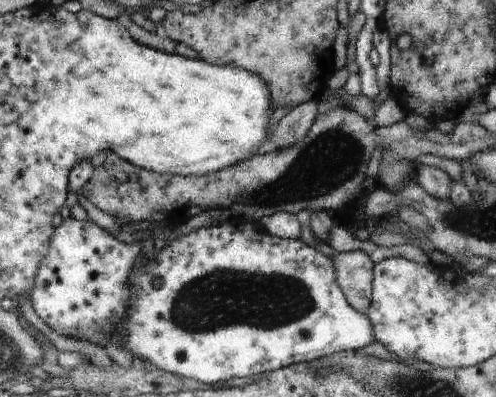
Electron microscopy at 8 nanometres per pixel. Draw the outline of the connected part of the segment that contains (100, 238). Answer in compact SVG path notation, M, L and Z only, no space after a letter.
M73 217L64 219L50 236L48 252L38 266L37 278L34 278L30 297L36 315L60 336L104 347L114 335L114 324L124 314L126 304L130 300L130 284L126 282L126 276L130 276L130 268L140 250L141 241L126 244L89 220L79 221Z

